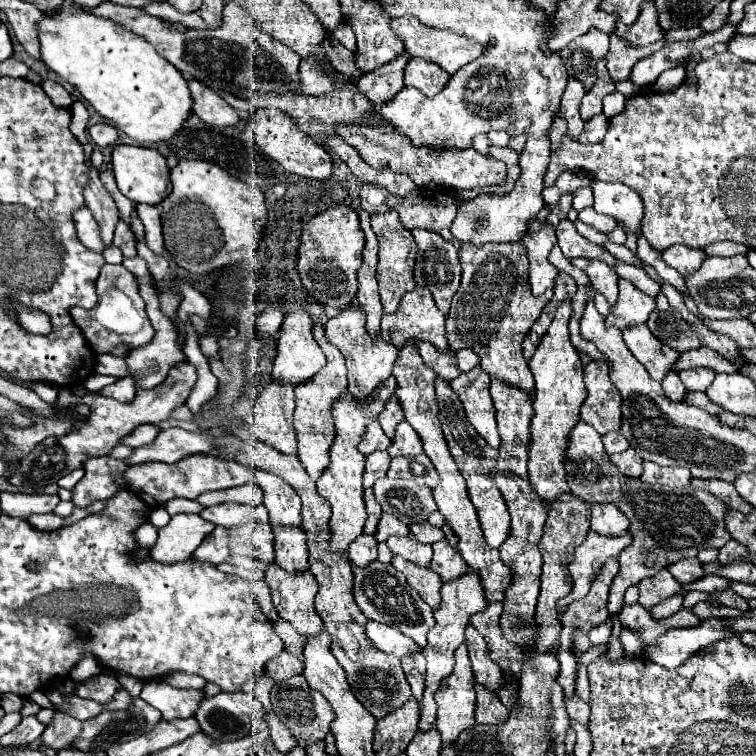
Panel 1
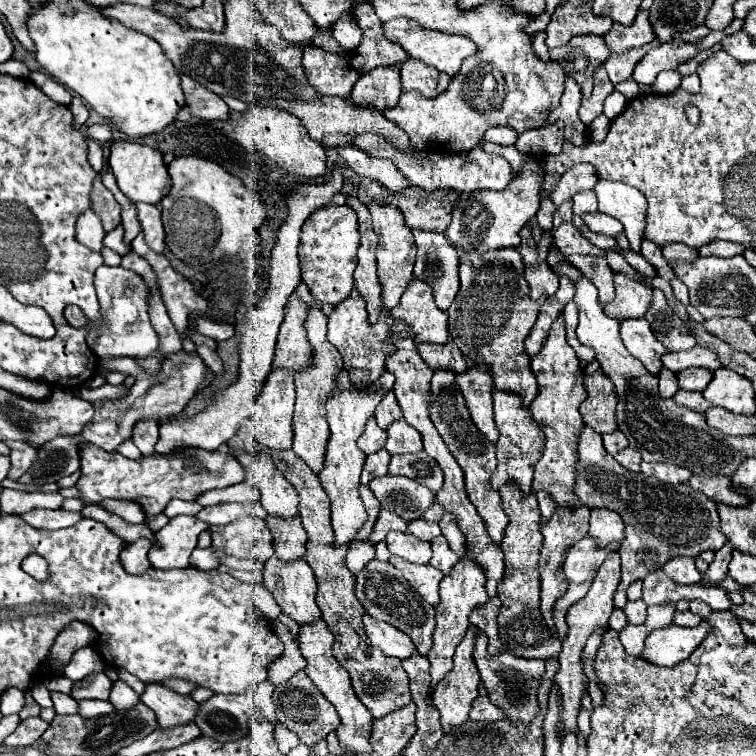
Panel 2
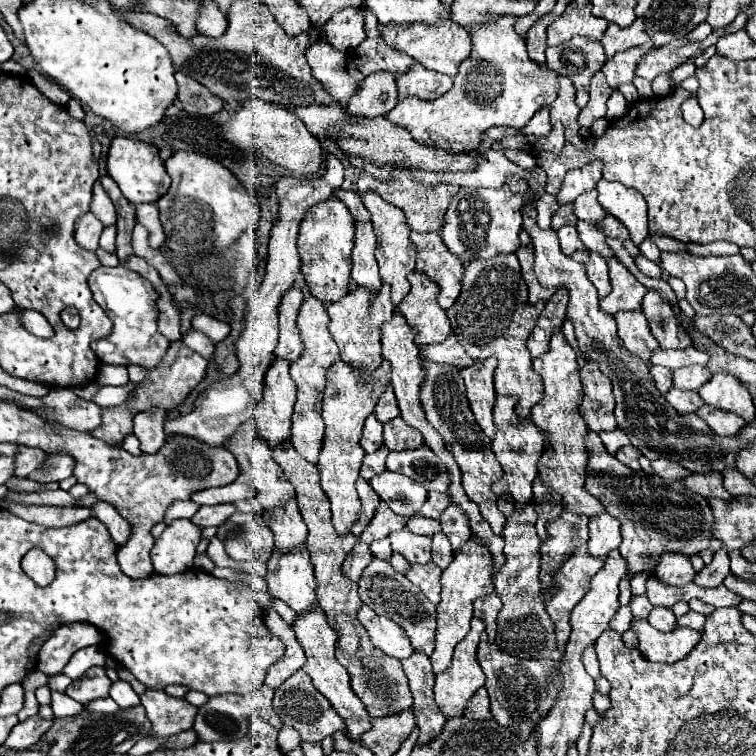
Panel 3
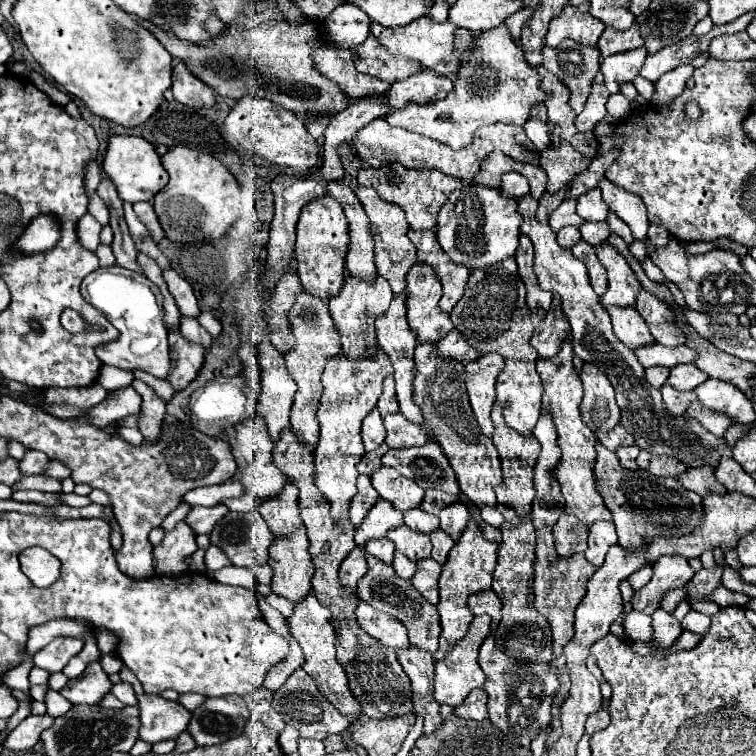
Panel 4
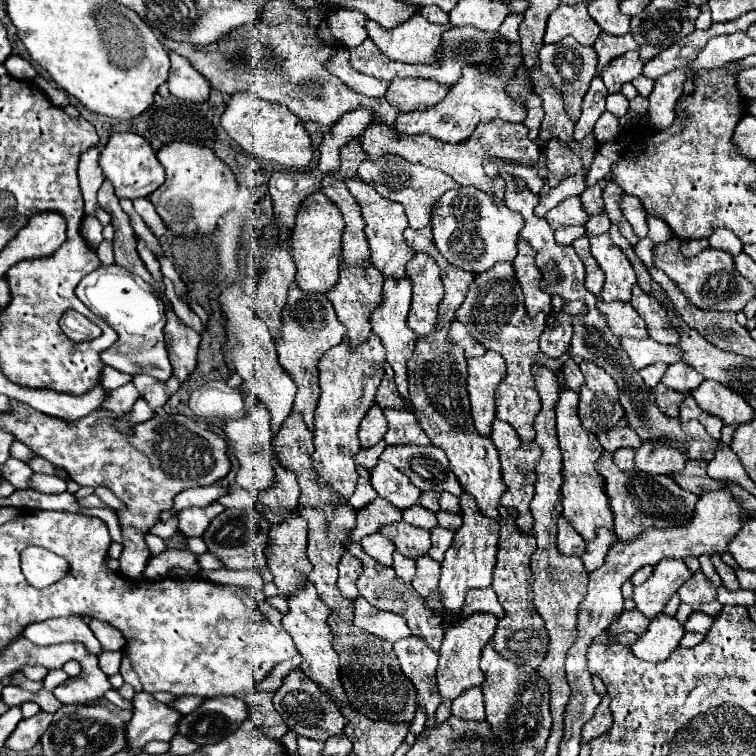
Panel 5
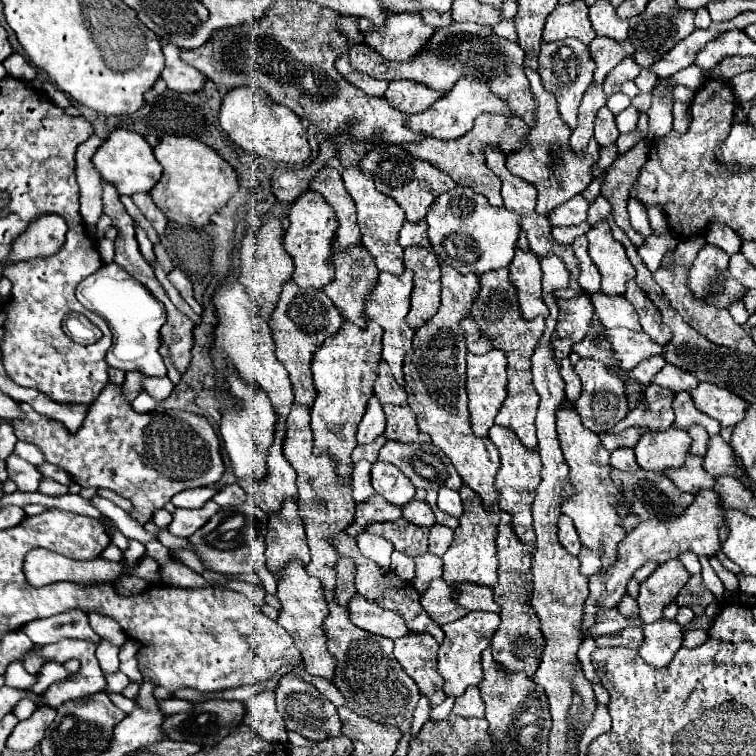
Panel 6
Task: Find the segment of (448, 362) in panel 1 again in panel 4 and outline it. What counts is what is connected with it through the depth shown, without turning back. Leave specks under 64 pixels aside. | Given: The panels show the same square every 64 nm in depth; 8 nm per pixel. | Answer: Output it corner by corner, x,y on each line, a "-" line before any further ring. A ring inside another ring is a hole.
450,330
448,336
438,342
436,352
438,352
438,356
448,356
448,358
454,358
454,360
460,360
460,362
470,362
470,360
478,358
478,354
454,330

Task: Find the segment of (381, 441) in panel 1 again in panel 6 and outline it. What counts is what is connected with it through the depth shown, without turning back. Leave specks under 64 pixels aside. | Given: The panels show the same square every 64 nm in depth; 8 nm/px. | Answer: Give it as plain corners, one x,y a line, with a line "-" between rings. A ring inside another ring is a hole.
372,396
366,414
358,426
358,434
356,434
358,444
372,444
380,434
384,434
384,428
386,428
386,418
382,412
382,404
378,402
376,396

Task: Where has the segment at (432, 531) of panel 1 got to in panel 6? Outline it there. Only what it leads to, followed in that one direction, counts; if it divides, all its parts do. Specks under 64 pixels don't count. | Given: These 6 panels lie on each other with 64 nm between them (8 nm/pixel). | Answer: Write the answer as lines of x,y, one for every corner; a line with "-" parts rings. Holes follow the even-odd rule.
412,500
406,508
402,508
402,514
404,514
404,518
408,522
412,522
416,526
430,528
430,526
436,524
436,518
434,518
432,508
426,502
422,502
422,500

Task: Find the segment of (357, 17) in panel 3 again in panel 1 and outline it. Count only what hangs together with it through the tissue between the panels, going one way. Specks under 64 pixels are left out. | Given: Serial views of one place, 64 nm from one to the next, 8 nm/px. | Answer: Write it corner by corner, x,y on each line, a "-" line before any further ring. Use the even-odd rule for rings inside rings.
340,24
336,30
334,30
334,34
332,34
342,46
346,46
346,48
352,52
356,52
356,37
354,32
352,32
352,28
348,28
348,24

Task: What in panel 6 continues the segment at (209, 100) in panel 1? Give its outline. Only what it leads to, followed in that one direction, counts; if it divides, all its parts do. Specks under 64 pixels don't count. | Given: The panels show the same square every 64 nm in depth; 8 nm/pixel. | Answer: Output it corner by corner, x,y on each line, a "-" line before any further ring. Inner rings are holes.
174,44
164,46
166,56
166,72
162,72
162,80
166,80
168,88
174,92
200,92
206,76
202,76
196,68
186,64
180,58
180,48

